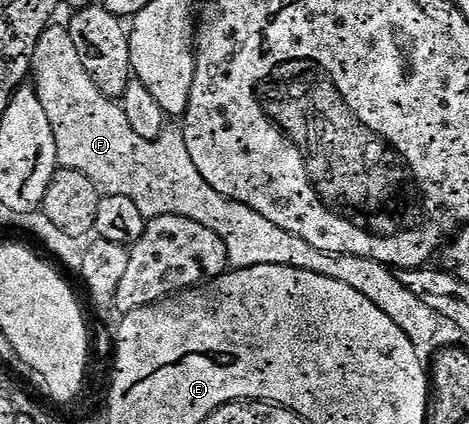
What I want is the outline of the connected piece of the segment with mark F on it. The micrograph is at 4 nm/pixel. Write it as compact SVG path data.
M46 28L33 55L31 69L32 75L38 76L35 87L54 128L61 168L87 174L102 193L131 198L146 218L186 216L207 226L207 230L215 230L227 246L233 268L287 266L335 278L351 286L351 290L359 290L359 294L375 302L375 306L379 306L379 310L383 310L383 314L407 334L418 352L428 353L428 348L437 340L437 331L443 327L443 321L431 306L415 298L415 294L399 282L394 269L371 258L336 256L333 252L315 250L311 242L303 242L303 238L283 230L283 226L267 222L263 214L211 190L195 162L191 162L191 154L184 142L168 138L148 140L135 132L128 111L97 88L83 59L82 49L74 40L61 28Z

